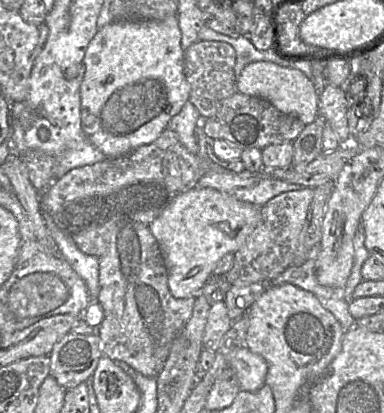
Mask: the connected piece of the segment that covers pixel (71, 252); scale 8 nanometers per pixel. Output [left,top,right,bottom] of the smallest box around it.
[50,229,99,301]

